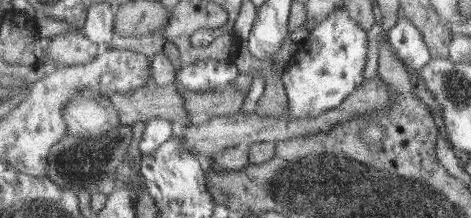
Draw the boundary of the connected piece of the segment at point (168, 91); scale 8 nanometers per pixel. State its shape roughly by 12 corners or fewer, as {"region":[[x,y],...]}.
{"region":[[174,83],[115,92],[125,125],[159,117],[178,127],[188,119]]}

